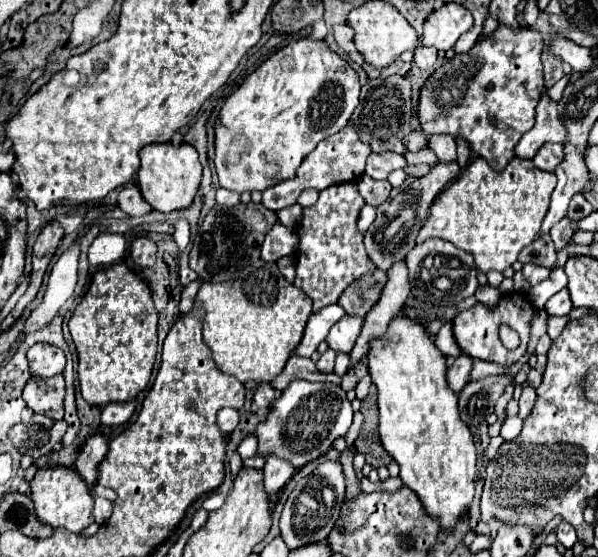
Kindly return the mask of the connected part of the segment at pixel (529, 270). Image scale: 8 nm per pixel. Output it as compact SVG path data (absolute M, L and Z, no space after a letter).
M525 263L523 265L523 275L525 275L525 279L529 281L531 287L537 285L537 283L541 283L541 281L545 281L549 277L549 271L551 269L545 269L545 267L535 265L535 263Z

